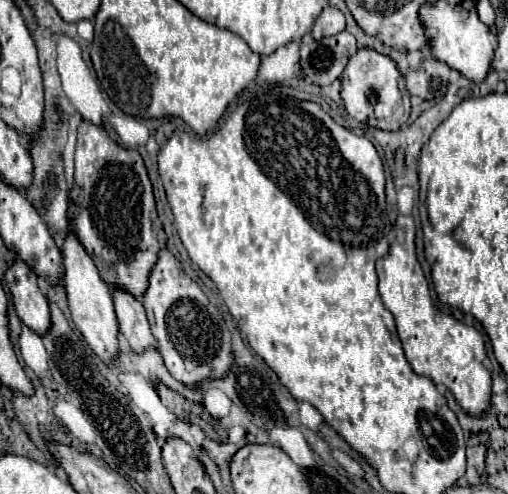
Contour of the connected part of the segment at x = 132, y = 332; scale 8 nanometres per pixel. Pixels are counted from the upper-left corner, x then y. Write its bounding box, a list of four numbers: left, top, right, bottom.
[113,290,157,354]

